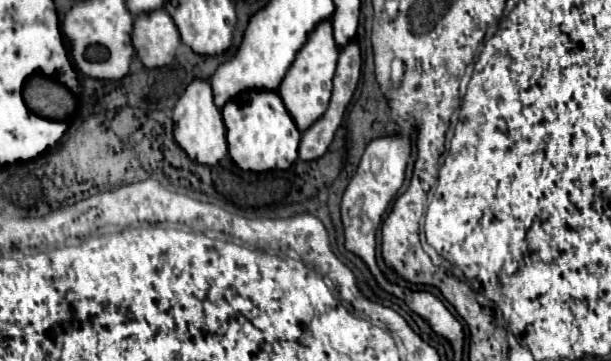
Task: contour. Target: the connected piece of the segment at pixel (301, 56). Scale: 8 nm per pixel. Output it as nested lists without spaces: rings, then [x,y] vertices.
[[[325,19],[325,21],[317,23],[315,29],[309,33],[307,41],[299,49],[293,65],[289,67],[287,75],[283,77],[283,81],[277,89],[277,93],[285,101],[285,107],[289,109],[291,117],[297,121],[299,131],[305,131],[309,125],[313,125],[313,121],[317,121],[317,117],[321,117],[321,113],[325,113],[325,105],[329,103],[329,97],[331,97],[331,81],[335,75],[337,57],[339,57],[339,47],[333,41],[331,21]]]

